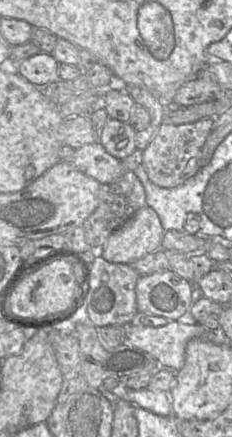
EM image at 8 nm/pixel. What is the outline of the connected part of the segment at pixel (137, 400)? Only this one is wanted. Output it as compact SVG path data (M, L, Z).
M120 380L119 385L113 390L113 394L120 400L125 400L134 408L139 407L156 415L168 417L172 414L169 392L152 391L147 388L132 390Z

